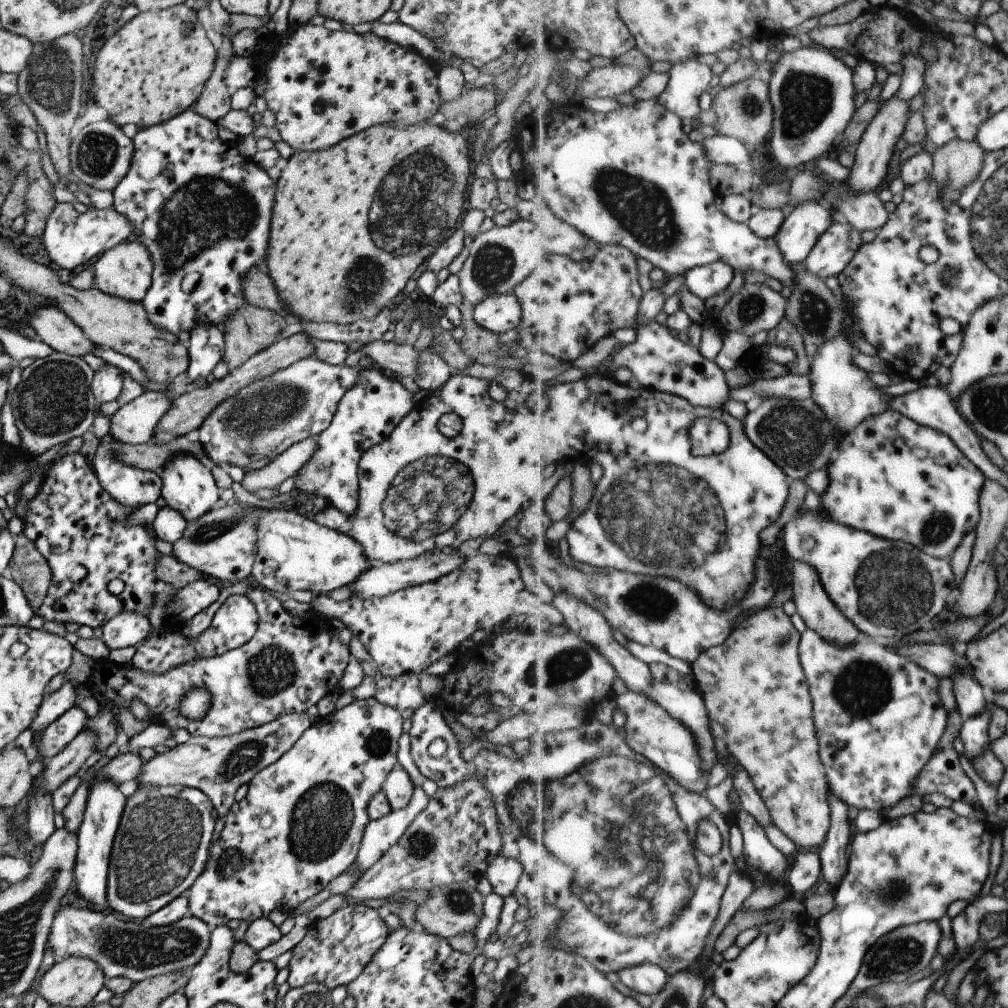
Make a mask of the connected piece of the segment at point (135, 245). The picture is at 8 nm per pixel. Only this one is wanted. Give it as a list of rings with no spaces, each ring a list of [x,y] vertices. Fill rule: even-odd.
[[[125,240],[102,252],[93,264],[92,272],[97,289],[100,291],[113,297],[140,302],[149,288],[151,271],[152,260],[144,244],[137,240],[132,242]]]

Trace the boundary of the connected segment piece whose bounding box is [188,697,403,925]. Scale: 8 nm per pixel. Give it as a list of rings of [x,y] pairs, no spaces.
[[[374,697],[355,699],[349,705],[334,710],[326,718],[319,719],[309,728],[306,728],[287,752],[284,752],[275,762],[254,774],[254,777],[246,784],[247,792],[244,798],[230,806],[229,812],[225,815],[219,837],[209,850],[207,864],[189,887],[188,914],[196,916],[205,924],[223,925],[232,918],[233,920],[251,922],[266,917],[271,910],[288,913],[298,904],[304,902],[305,899],[321,892],[331,879],[346,871],[348,866],[355,860],[363,829],[369,822],[366,815],[366,806],[370,798],[380,790],[385,777],[398,762],[396,752],[398,751],[398,738],[402,733],[401,724],[403,724],[399,714],[398,710],[378,703]]]

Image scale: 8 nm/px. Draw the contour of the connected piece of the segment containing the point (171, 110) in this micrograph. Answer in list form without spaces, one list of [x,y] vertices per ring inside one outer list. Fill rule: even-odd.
[[[184,5],[139,12],[103,42],[96,57],[90,62],[93,82],[90,101],[105,110],[107,121],[119,128],[131,123],[139,130],[165,122],[191,108],[211,74],[216,57],[216,51],[197,22],[195,13]]]

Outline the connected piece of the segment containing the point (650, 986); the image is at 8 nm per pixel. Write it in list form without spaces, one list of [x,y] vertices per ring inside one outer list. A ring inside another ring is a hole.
[[[644,964],[617,973],[621,982],[639,994],[653,997],[662,992],[671,979],[671,975],[660,966]]]

